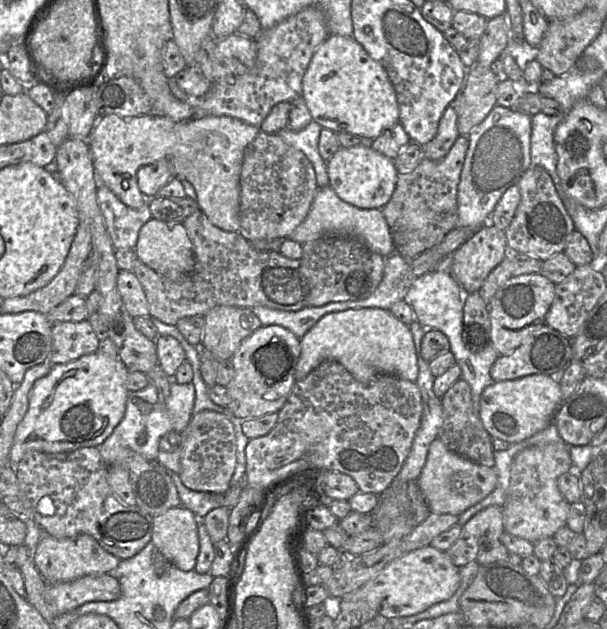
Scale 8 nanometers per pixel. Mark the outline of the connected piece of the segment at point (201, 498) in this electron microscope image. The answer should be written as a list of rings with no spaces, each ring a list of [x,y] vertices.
[[[172,471],[170,474],[177,488],[181,506],[192,511],[198,518],[203,518],[212,509],[223,506],[222,494],[194,491],[182,483],[179,474]]]

